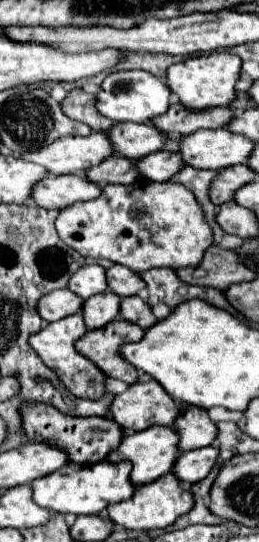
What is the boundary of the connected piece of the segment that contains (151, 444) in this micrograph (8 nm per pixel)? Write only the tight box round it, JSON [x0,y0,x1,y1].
[106,425,178,487]

